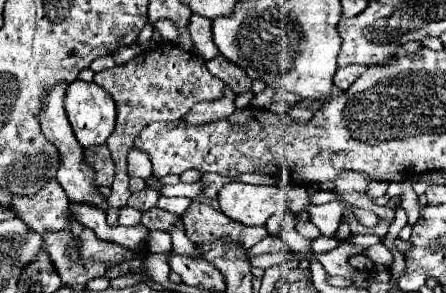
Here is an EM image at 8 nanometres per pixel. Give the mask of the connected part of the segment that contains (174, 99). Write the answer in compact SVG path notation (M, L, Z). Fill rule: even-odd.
M160 44L160 48L162 46L164 52L158 52L156 46L154 50L142 52L134 60L130 60L124 68L110 68L94 76L94 82L102 86L116 102L116 128L106 140L116 164L116 180L112 184L112 194L108 196L108 204L112 208L126 206L130 198L126 154L132 150L132 142L140 134L140 130L152 122L180 120L194 104L202 100L218 100L224 96L224 82L216 80L208 72L202 58L192 52L184 52L174 44Z

